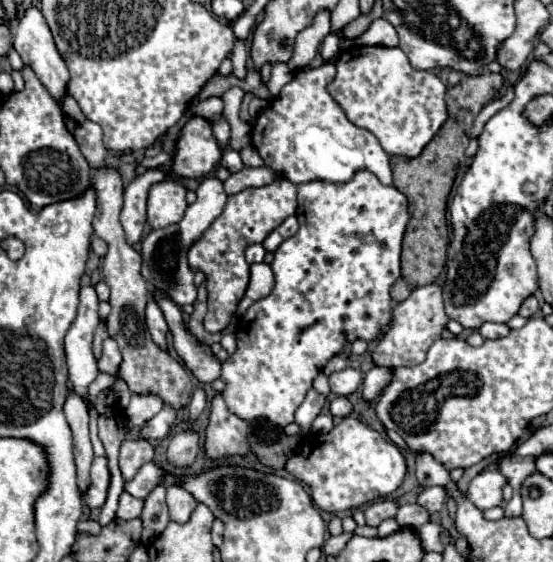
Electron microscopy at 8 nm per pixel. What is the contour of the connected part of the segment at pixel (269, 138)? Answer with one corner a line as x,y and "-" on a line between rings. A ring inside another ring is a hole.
332,63
316,69
304,67
294,73
294,79
286,83
280,95
256,117
256,123
252,125
252,145
264,159
266,167
274,169
294,185
316,179
344,183
360,169
368,169
380,179
380,183
392,185
388,153
370,131
356,127
330,97
326,85
334,79
334,73
336,65

